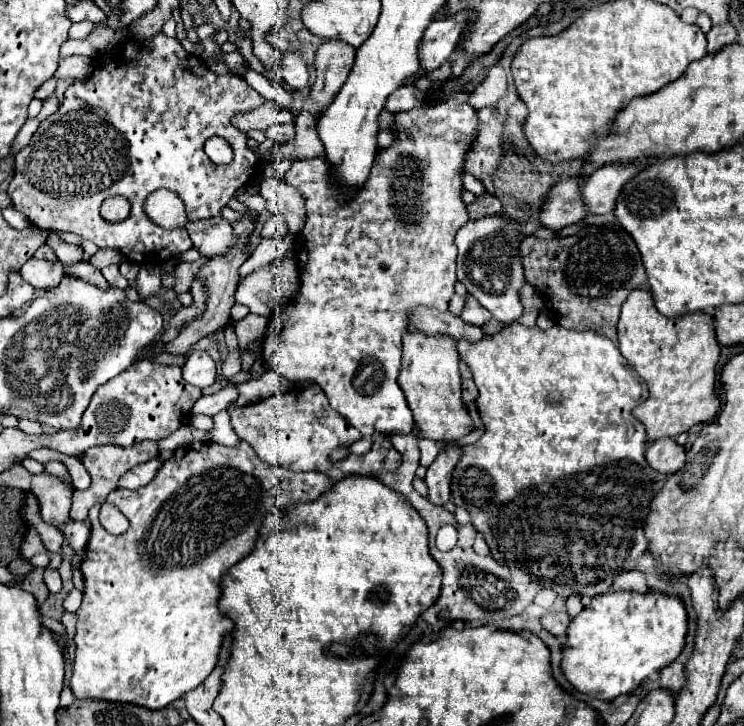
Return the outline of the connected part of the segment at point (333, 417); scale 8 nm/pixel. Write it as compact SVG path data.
M318 385L296 387L244 407L232 407L230 425L242 441L254 447L262 461L286 467L290 471L322 471L332 481L342 481L350 475L376 477L380 471L394 471L402 463L402 455L390 443L390 435L378 431L372 435L372 449L368 453L350 453L340 461L332 461L330 453L336 447L350 447L356 443L360 440L360 431L356 431L338 411L330 407L324 391Z

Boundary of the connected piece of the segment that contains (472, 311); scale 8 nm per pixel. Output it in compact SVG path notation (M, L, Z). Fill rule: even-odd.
M472 295L466 297L466 305L464 305L460 317L462 317L466 323L470 323L470 325L478 325L478 327L482 327L484 323L488 323L488 321L492 319L490 311L486 311L486 309L484 309Z

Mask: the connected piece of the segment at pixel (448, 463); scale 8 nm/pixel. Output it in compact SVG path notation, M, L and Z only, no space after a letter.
M450 445L446 449L442 449L438 453L438 457L434 459L434 463L428 467L426 473L426 485L430 489L428 499L436 505L444 505L450 499L450 479L452 479L452 471L458 465L458 461L462 459L464 449L462 445Z

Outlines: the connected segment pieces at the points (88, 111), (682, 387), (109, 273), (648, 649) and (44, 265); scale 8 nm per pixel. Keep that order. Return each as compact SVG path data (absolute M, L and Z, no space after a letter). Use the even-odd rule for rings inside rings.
M162 33L162 35L156 35L154 39L150 39L150 43L124 41L124 43L116 45L114 49L106 51L104 55L100 55L100 57L98 57L98 65L100 65L100 71L94 71L86 81L74 81L74 85L66 89L64 101L62 101L62 105L58 107L58 111L56 111L50 119L42 121L40 127L38 127L38 131L34 133L30 145L16 153L16 169L14 169L16 173L14 173L14 179L12 179L10 185L8 185L8 195L10 195L10 199L12 199L14 209L18 209L22 215L26 215L26 217L32 221L32 225L38 225L40 229L76 233L76 235L80 235L82 239L88 239L88 241L96 243L100 249L106 249L106 247L108 247L108 249L118 249L120 253L124 253L130 261L134 261L134 263L138 263L138 265L154 265L154 263L156 263L156 265L162 265L162 263L166 263L166 261L170 259L170 255L180 255L180 253L188 251L188 249L192 247L192 243L190 243L188 231L186 231L184 227L162 229L160 225L156 225L154 221L150 221L150 217L148 217L146 211L144 211L144 201L146 201L148 195L154 193L156 189L168 189L168 191L176 193L178 197L182 197L184 207L186 207L188 221L198 221L200 217L216 217L216 215L220 215L220 209L230 201L230 197L234 195L234 191L242 189L242 187L252 179L252 175L258 171L258 167L260 167L260 159L258 159L258 155L250 149L248 137L246 137L240 129L232 127L230 121L232 121L232 117L238 115L238 113L258 109L266 99L264 99L258 91L254 91L240 75L234 75L234 73L216 75L216 73L212 73L212 71L208 69L208 65L206 65L200 57L190 55L190 53L184 53L184 47L180 45L180 41L178 41L178 39L170 39L170 37L166 37L164 33ZM214 135L224 137L224 139L230 143L230 147L232 147L232 151L234 151L234 161L232 161L230 165L216 165L216 163L212 163L212 161L208 159L208 155L204 153L204 141L210 139L210 137L214 137ZM116 195L126 197L126 199L130 201L132 209L130 209L130 215L128 215L124 221L112 223L112 221L106 221L106 219L100 215L100 205L102 205L102 201L104 201L106 197L116 197Z
M634 289L622 303L618 321L620 353L646 381L650 397L634 409L634 415L646 425L648 439L676 437L698 423L710 421L720 407L716 393L716 363L720 345L716 341L714 315L694 313L678 319L668 319L658 313L650 291Z
M106 267L106 269L102 269L102 275L114 285L114 287L118 287L118 289L126 289L130 283L120 275L120 271L118 271L118 267Z
M610 591L598 595L572 619L562 653L562 671L580 691L604 701L632 693L644 679L682 653L688 633L686 605L678 595L658 591Z
M34 257L22 265L20 275L36 289L50 289L62 281L64 269L62 269L62 263L50 263Z

